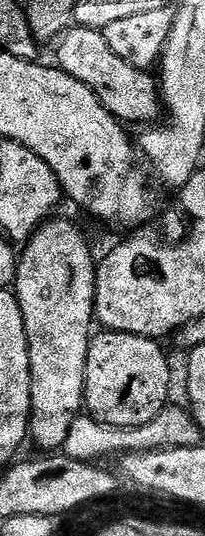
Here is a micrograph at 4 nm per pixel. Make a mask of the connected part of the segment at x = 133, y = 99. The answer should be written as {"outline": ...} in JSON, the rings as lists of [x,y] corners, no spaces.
{"outline":[[[72,25],[71,29],[66,30],[58,39],[55,48],[54,61],[58,69],[73,76],[73,80],[85,84],[85,88],[89,88],[93,96],[97,96],[99,103],[120,122],[151,124],[160,117],[161,99],[156,79],[148,71],[139,70],[129,64],[129,60],[121,60],[121,56],[117,56],[113,48],[109,48],[109,40],[105,40],[102,30]]]}

